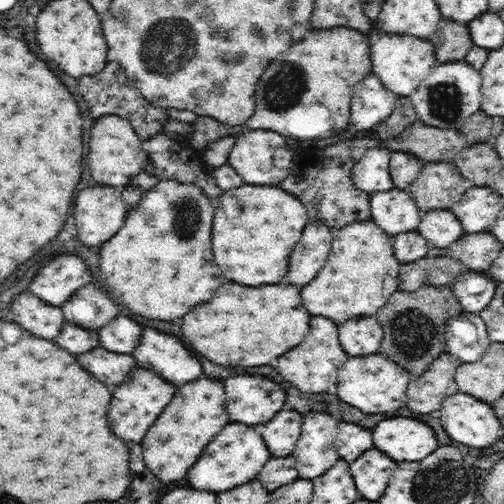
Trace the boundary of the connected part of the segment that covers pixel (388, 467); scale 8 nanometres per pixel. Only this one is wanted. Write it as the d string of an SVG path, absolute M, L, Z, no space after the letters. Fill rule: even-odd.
M376 448L364 452L362 456L358 456L356 462L349 464L351 473L354 474L353 479L361 498L371 501L378 501L384 494L385 488L388 486L389 478L396 472L396 462L390 460L390 456L386 456L384 452L378 452Z

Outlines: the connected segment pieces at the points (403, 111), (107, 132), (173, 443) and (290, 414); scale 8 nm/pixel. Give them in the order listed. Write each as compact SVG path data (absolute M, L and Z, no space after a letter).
M397 96L395 103L392 114L374 128L374 132L382 141L399 135L419 118L419 114L416 112L410 97Z
M107 114L96 120L90 136L90 156L88 166L92 178L108 187L127 187L134 177L142 172L144 152L143 140L131 125L130 119L115 114Z
M198 378L184 388L178 388L174 400L164 408L162 416L148 428L142 450L144 460L150 472L154 472L160 481L181 480L200 458L204 446L230 422L224 406L224 386L220 380Z
M280 410L270 422L264 424L263 439L271 456L293 454L301 435L302 416L294 410Z

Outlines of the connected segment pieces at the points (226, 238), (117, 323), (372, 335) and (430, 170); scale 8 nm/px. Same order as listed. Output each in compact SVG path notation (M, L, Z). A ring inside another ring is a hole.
M244 183L244 186L240 186L240 188L237 187L234 190L228 189L228 192L222 194L222 202L216 206L214 236L212 236L214 258L216 258L222 274L226 278L238 282L238 284L246 284L246 286L278 284L282 280L282 276L286 276L286 272L288 272L290 252L294 250L296 242L300 240L300 234L302 234L306 222L308 222L308 216L306 216L304 204L298 198L294 198L292 194L288 194L282 188L278 188L278 186L274 188L274 186L270 185L251 185ZM228 196L236 198L236 202L238 202L236 216L230 216L234 212L230 212L230 200L228 200Z
M118 316L114 322L98 329L99 344L107 351L121 354L134 352L142 338L142 326L128 316Z
M376 316L354 318L342 323L340 328L340 344L350 356L378 353L383 339L383 328L378 324Z
M450 160L448 163L444 161L425 162L416 180L409 184L406 190L410 192L411 197L415 200L420 214L424 214L434 209L450 209L471 186L454 162Z

